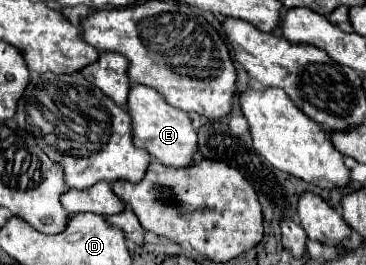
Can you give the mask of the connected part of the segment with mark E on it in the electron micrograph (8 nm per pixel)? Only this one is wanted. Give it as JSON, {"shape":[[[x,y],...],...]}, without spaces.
{"shape":[[[132,83],[126,111],[132,117],[132,141],[136,147],[148,151],[148,155],[154,161],[170,165],[170,167],[186,167],[188,163],[192,163],[198,137],[196,137],[196,129],[192,127],[190,117],[182,109],[176,109],[164,103],[164,99],[160,99],[160,93],[154,91],[152,87]]]}

